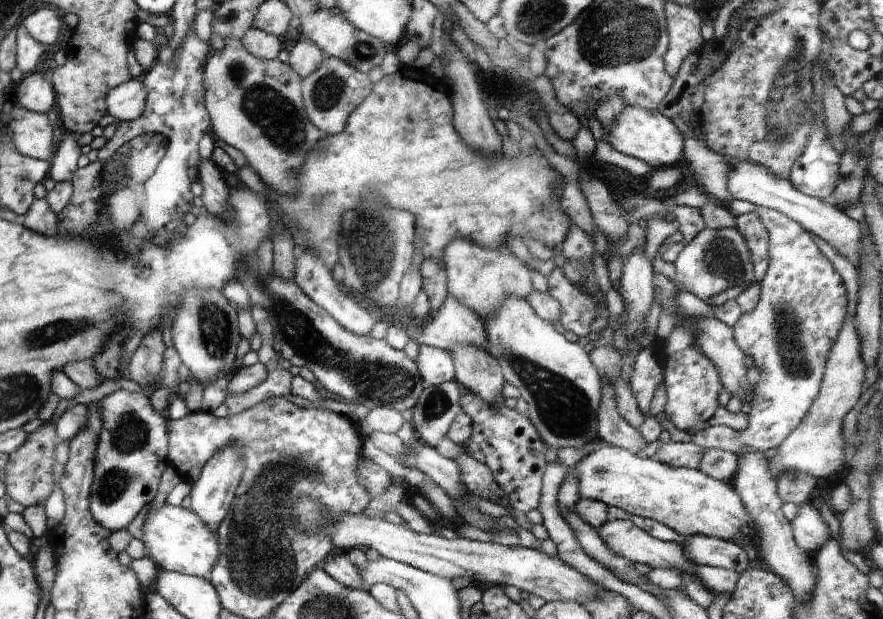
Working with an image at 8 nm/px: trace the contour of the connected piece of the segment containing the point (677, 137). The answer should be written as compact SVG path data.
M625 105L624 110L613 122L604 139L618 152L640 158L654 169L678 167L684 156L684 139L676 124L656 111L649 111L639 106Z

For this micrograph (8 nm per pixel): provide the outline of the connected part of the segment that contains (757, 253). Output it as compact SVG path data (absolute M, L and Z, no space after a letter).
M742 213L735 218L735 227L744 237L751 254L756 281L761 281L769 265L769 234L756 213Z

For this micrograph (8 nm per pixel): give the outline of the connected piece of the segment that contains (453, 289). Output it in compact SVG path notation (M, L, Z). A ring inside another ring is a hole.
M454 236L453 240L450 241L444 249L442 262L447 272L447 291L449 294L455 296L459 301L463 301L482 321L488 317L493 317L500 303L506 297L509 297L509 295L516 295L517 297L527 300L530 292L535 290L531 281L531 270L524 265L521 259L518 259L514 254L505 250L487 249L470 240L468 237Z

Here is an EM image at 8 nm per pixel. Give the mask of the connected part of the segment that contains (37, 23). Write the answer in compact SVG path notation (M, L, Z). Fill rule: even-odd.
M46 7L39 8L24 17L22 25L38 42L44 44L54 44L62 30L62 20L50 8Z

